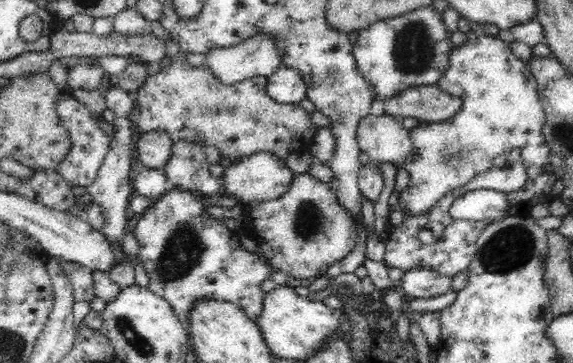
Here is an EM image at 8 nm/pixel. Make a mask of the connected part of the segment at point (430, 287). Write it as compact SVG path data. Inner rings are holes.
M414 267L401 278L400 290L415 298L434 298L446 294L451 287L451 278L442 276L432 268Z

